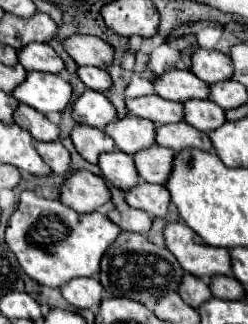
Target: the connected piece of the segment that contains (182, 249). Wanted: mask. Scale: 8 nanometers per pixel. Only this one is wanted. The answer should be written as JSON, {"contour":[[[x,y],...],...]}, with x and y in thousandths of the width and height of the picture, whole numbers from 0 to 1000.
{"contour":[[[698,685],[665,704],[673,765],[706,784],[730,827],[794,858],[931,852],[931,778],[915,765],[835,759],[802,722],[786,722],[754,691]]]}

